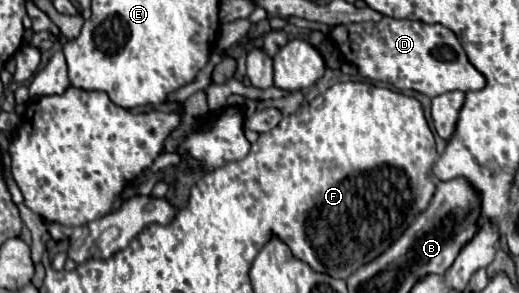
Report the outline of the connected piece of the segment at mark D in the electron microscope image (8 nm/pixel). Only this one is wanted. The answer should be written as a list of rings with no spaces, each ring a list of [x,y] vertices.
[[[381,18],[381,22],[339,24],[329,32],[343,58],[357,66],[359,74],[367,80],[393,84],[399,90],[415,90],[429,98],[451,90],[481,90],[485,78],[477,72],[455,34],[441,24],[423,24],[413,20]]]

